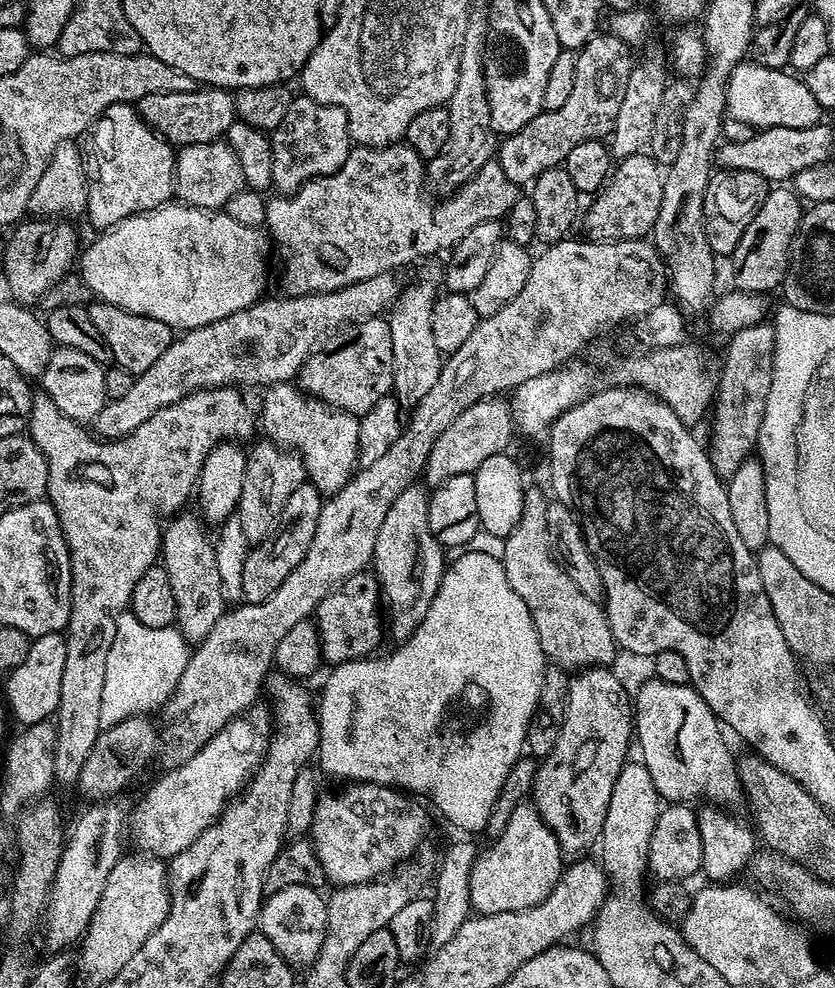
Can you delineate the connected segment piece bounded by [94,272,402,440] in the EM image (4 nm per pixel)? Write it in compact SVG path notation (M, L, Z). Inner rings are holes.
M387 272L378 274L374 278L366 278L366 282L356 282L333 292L308 292L305 296L284 296L279 298L280 300L261 298L246 310L238 310L238 314L230 314L230 318L218 318L218 322L210 322L210 326L187 329L173 339L166 354L162 354L162 358L158 358L158 362L150 366L150 370L133 379L130 391L124 397L108 400L105 403L103 410L94 421L95 435L105 440L121 440L123 436L138 430L138 426L142 426L142 422L146 422L153 414L158 414L158 410L186 398L191 392L196 392L200 388L245 386L244 384L267 386L295 381L299 377L300 367L306 363L308 357L321 343L319 340L327 332L332 332L343 324L355 326L361 320L379 317L395 305L402 291L402 284L399 284L396 278L393 273Z

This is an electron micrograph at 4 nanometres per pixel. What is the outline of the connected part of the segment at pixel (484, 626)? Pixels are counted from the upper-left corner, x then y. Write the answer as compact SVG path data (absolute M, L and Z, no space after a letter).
M464 550L459 553L460 556L456 561L449 563L444 570L444 577L438 586L438 594L434 594L434 602L430 602L430 610L426 610L426 618L422 618L422 622L407 640L403 641L389 656L380 656L381 654L373 655L371 658L362 660L351 660L345 664L335 665L331 669L332 673L324 680L324 693L318 696L318 719L320 722L320 746L318 749L318 761L320 760L320 768L328 776L333 776L334 779L340 780L336 782L355 782L357 784L384 784L388 788L397 789L405 794L411 794L416 798L423 798L433 809L437 808L450 823L456 828L461 828L461 833L472 834L468 832L483 833L488 826L490 818L490 810L494 810L494 801L498 799L498 794L502 790L502 782L506 782L506 774L510 774L510 770L514 766L514 762L520 759L526 748L528 739L528 723L534 713L536 713L536 703L540 701L540 691L542 690L542 678L544 677L544 669L546 667L546 657L542 646L538 642L538 630L534 630L534 622L532 621L532 612L526 610L526 602L522 602L522 598L510 586L510 582L506 582L506 570L499 555L491 556L488 552L468 552L472 550Z

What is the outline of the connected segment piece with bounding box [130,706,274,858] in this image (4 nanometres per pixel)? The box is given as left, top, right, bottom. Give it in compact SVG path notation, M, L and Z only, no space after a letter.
M253 706L243 716L237 716L226 726L222 726L222 730L218 730L218 734L214 734L214 738L210 738L210 742L206 742L206 746L202 746L202 750L198 750L194 758L172 766L169 772L162 773L149 786L148 793L136 808L136 813L133 816L131 813L130 816L130 840L140 847L137 849L141 853L155 854L161 858L177 856L190 846L190 842L194 842L194 838L198 838L198 834L202 834L202 830L206 830L223 814L226 805L232 803L247 788L252 775L260 769L260 764L264 761L274 731L271 711L267 707L260 707Z

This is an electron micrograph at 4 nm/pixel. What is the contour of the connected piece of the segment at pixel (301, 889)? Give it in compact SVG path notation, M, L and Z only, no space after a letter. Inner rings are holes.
M286 886L261 903L258 930L293 966L311 965L322 950L326 938L326 914L328 906L325 897L317 889L306 886Z

